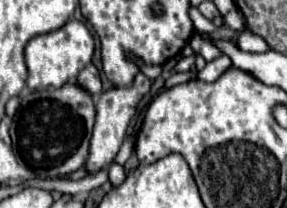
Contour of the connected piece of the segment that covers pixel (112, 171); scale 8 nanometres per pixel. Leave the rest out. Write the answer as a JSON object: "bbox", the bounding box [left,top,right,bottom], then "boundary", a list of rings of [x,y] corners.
{"bbox":[109,163,125,187],"boundary":[[[113,163],[109,167],[109,181],[113,183],[113,187],[117,187],[117,185],[123,183],[123,179],[125,179],[125,167],[119,165],[119,163]]]}

